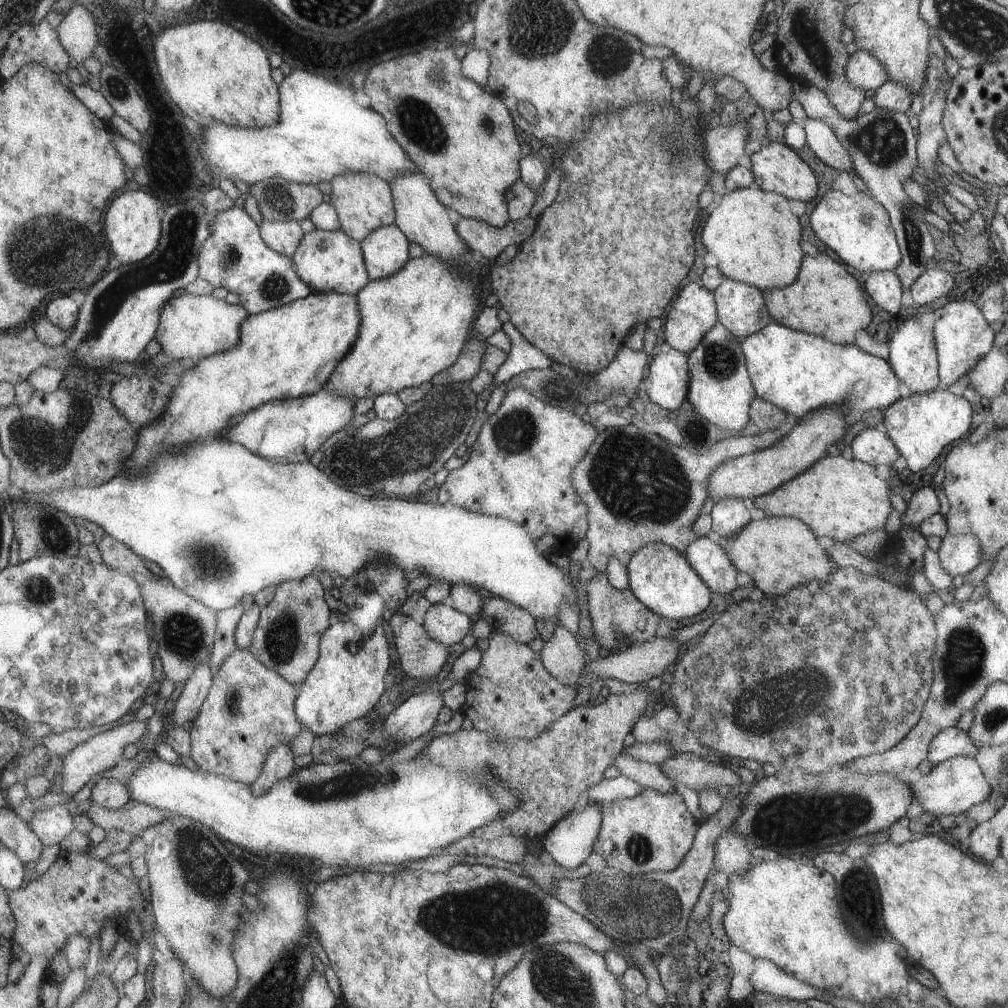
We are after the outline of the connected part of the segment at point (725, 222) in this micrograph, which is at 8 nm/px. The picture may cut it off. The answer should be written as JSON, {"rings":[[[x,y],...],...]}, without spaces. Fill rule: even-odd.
{"rings":[[[749,187],[725,192],[701,230],[701,242],[718,259],[719,272],[760,290],[783,288],[798,278],[804,255],[799,250],[799,236],[801,224],[791,214],[786,197]]]}

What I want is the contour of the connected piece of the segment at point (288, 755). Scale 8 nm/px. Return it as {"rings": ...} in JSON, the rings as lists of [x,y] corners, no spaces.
{"rings":[[[277,743],[266,756],[265,766],[261,774],[250,784],[255,796],[267,792],[277,781],[287,778],[295,771],[293,764],[294,755],[287,745]]]}

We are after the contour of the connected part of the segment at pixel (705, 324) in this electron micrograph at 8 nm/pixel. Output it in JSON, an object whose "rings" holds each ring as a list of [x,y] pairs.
{"rings":[[[687,283],[682,289],[679,289],[675,300],[672,300],[671,308],[667,312],[665,322],[663,322],[664,341],[675,350],[688,353],[701,343],[706,332],[717,322],[717,305],[714,301],[714,293],[701,284]]]}

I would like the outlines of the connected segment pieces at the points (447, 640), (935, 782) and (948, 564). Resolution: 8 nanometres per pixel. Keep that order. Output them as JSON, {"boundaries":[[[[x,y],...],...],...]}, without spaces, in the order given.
{"boundaries":[[[[443,602],[433,603],[427,608],[421,626],[435,642],[449,647],[469,633],[471,618]]],[[[963,755],[952,756],[938,762],[925,776],[919,775],[914,781],[907,784],[913,800],[920,803],[922,808],[933,816],[965,813],[974,804],[987,800],[993,787],[983,778],[975,759]]],[[[949,533],[940,540],[936,551],[939,562],[949,576],[964,576],[977,564],[981,556],[978,538],[970,533]]]]}

